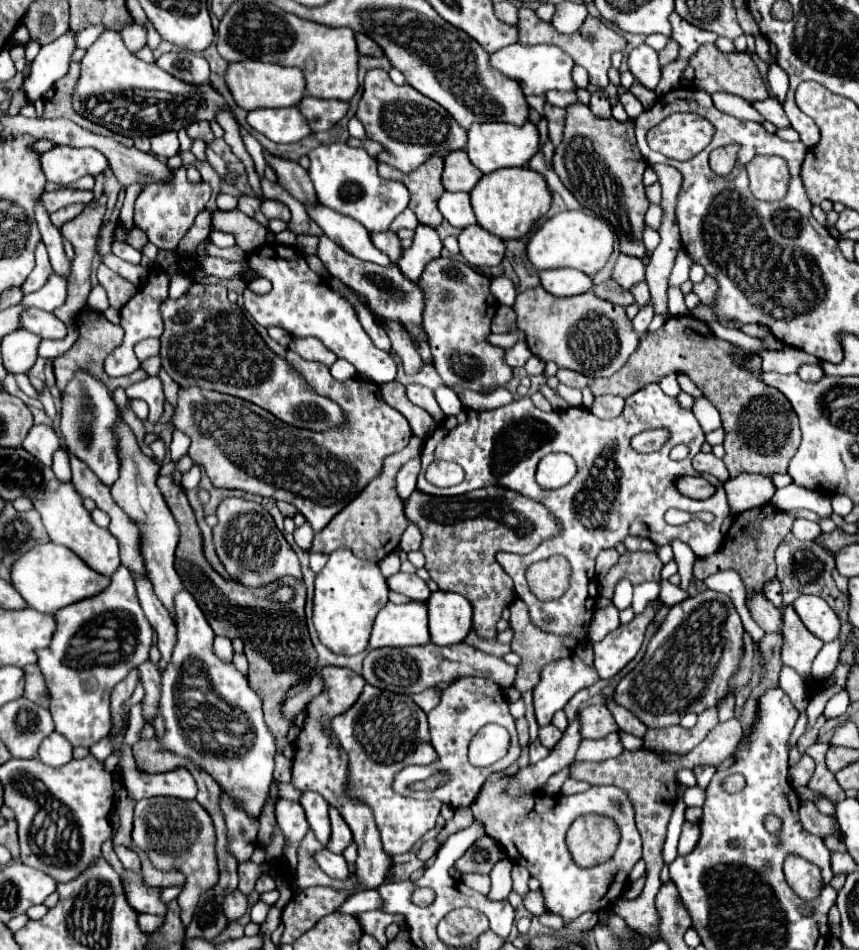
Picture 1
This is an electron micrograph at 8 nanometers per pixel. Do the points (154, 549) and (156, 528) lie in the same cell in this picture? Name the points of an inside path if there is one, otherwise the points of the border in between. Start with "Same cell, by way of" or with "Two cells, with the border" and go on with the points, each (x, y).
Same cell, by way of (161, 538)

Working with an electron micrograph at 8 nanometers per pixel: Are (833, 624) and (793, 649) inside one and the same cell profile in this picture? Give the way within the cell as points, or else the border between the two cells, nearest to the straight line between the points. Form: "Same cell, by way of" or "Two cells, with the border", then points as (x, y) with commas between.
Two cells, with the border (792, 605), (797, 610), (804, 626), (825, 643)

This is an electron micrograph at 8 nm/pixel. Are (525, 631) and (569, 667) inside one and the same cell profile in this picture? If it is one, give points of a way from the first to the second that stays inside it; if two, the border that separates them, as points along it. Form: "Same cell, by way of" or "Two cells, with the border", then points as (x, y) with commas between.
Two cells, with the border (533, 691), (541, 680), (541, 671), (550, 662), (561, 661), (561, 659), (569, 658), (569, 655), (572, 654)

